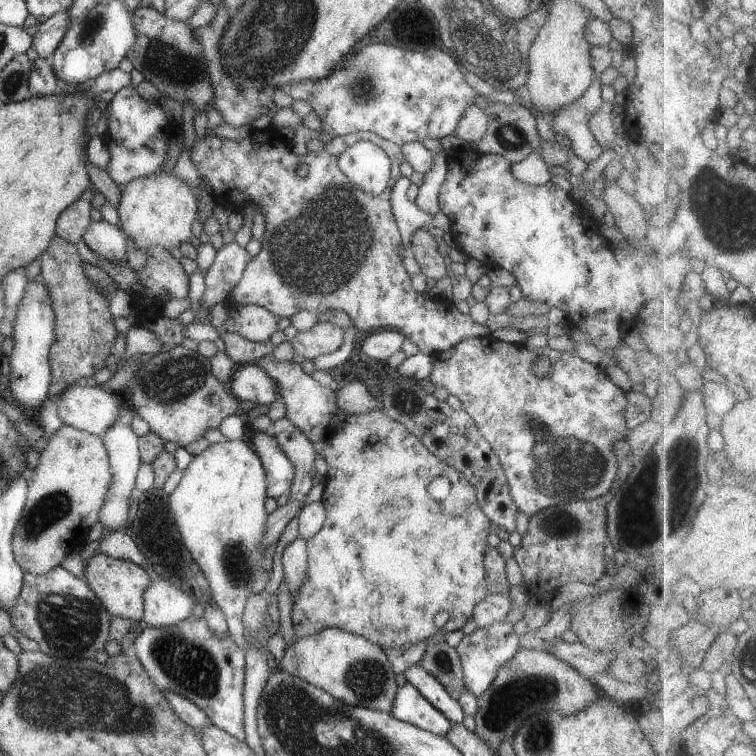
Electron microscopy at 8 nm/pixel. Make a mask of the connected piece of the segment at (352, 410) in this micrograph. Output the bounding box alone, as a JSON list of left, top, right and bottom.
[337,380,381,414]

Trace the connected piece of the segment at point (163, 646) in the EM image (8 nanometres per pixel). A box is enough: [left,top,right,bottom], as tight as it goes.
[134,613,246,742]

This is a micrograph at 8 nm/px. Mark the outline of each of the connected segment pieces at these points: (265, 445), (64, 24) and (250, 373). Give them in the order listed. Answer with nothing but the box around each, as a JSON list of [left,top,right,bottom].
[[250,431,295,497],[32,11,70,59],[227,363,279,406]]

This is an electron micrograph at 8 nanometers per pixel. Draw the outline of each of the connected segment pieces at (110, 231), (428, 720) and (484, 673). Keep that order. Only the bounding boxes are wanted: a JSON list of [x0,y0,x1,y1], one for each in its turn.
[[83,221,126,262],[389,683,453,737],[455,621,520,697]]

